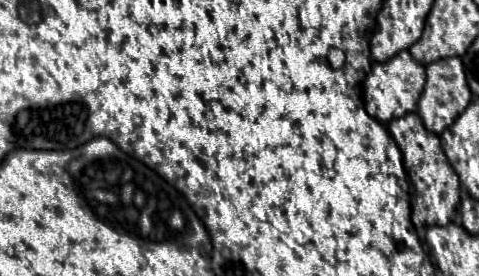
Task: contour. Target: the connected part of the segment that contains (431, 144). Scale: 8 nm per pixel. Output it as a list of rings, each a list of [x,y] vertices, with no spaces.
[[[417,113],[403,115],[399,119],[393,119],[389,123],[389,133],[393,135],[395,143],[399,145],[403,153],[403,165],[407,171],[407,177],[411,181],[411,205],[413,201],[421,199],[421,205],[417,211],[421,211],[421,217],[425,219],[423,225],[445,225],[451,221],[455,209],[459,207],[459,179],[449,165],[441,141],[435,133],[427,131],[421,123],[421,117]]]

